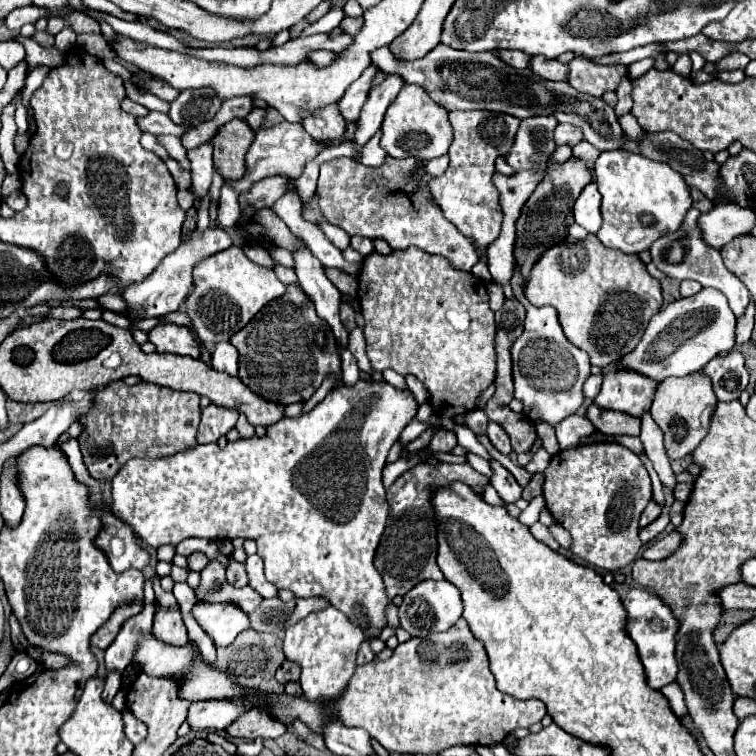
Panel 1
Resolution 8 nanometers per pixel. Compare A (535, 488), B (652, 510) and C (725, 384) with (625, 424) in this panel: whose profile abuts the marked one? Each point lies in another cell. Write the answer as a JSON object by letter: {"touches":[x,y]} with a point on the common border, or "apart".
{"A":"apart","B":"apart","C":"apart"}

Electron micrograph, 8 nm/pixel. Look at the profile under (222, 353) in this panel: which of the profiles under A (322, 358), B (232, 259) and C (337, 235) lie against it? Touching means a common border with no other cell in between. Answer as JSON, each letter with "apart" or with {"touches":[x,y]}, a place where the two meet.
{"A":{"touches":[238,356]},"B":{"touches":[220,341]},"C":"apart"}

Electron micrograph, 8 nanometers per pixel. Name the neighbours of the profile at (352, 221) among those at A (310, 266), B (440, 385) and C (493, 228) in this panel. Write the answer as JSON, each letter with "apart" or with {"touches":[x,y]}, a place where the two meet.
{"A":"apart","B":{"touches":[434,254]},"C":{"touches":[458,230]}}

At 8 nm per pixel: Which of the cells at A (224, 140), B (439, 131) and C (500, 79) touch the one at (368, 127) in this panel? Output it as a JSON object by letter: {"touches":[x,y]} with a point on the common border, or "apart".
{"A":"apart","B":{"touches":[388,105]},"C":{"touches":[398,75]}}

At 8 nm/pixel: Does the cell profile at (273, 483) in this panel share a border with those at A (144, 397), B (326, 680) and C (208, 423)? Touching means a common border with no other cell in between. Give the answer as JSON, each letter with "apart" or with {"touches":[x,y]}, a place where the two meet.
{"A":{"touches":[153,458]},"B":{"touches":[346,615]},"C":{"touches":[207,443]}}

